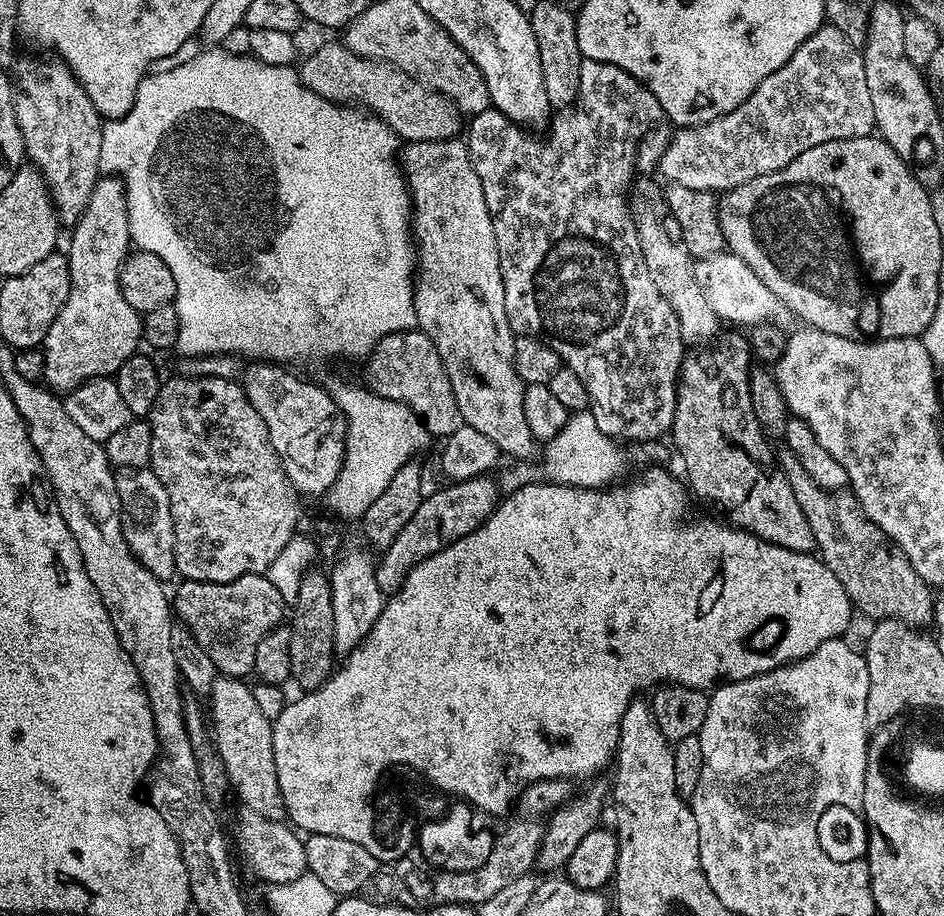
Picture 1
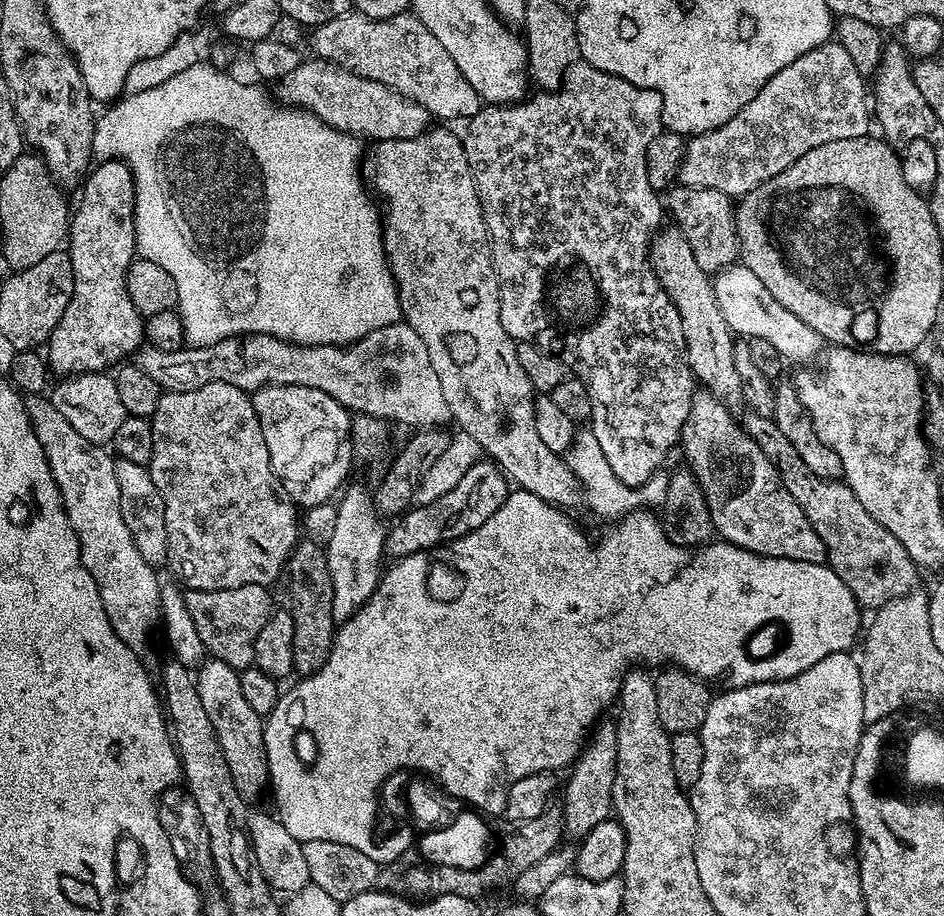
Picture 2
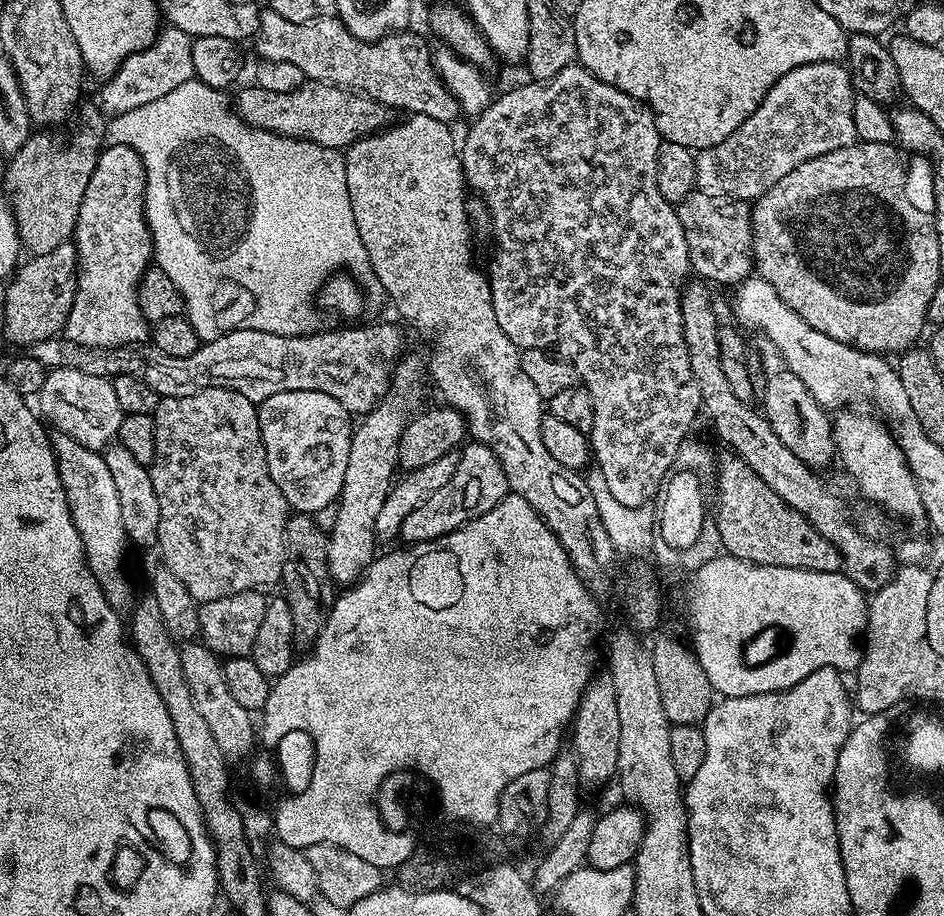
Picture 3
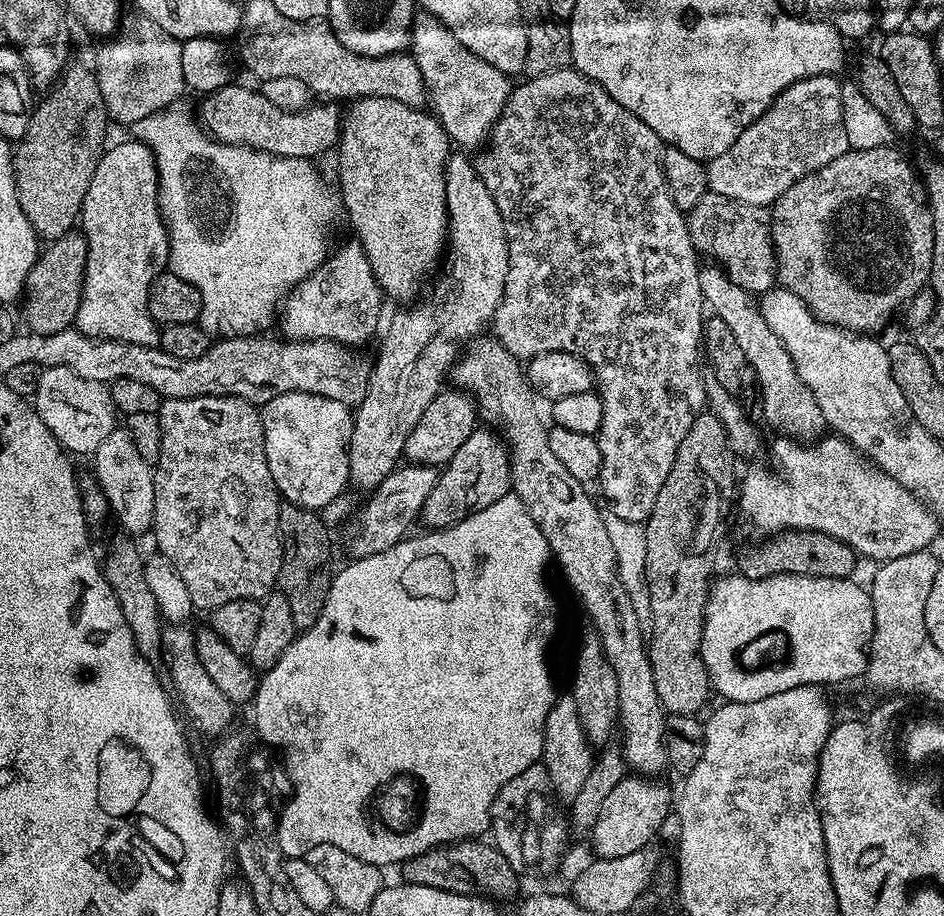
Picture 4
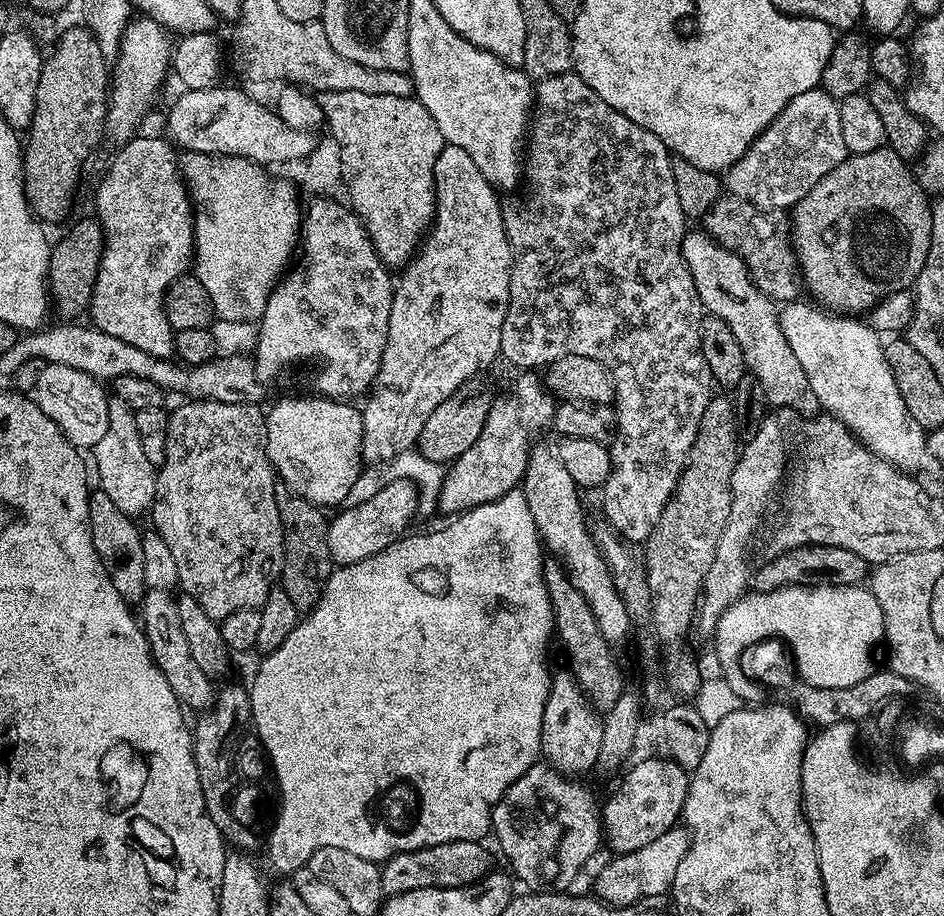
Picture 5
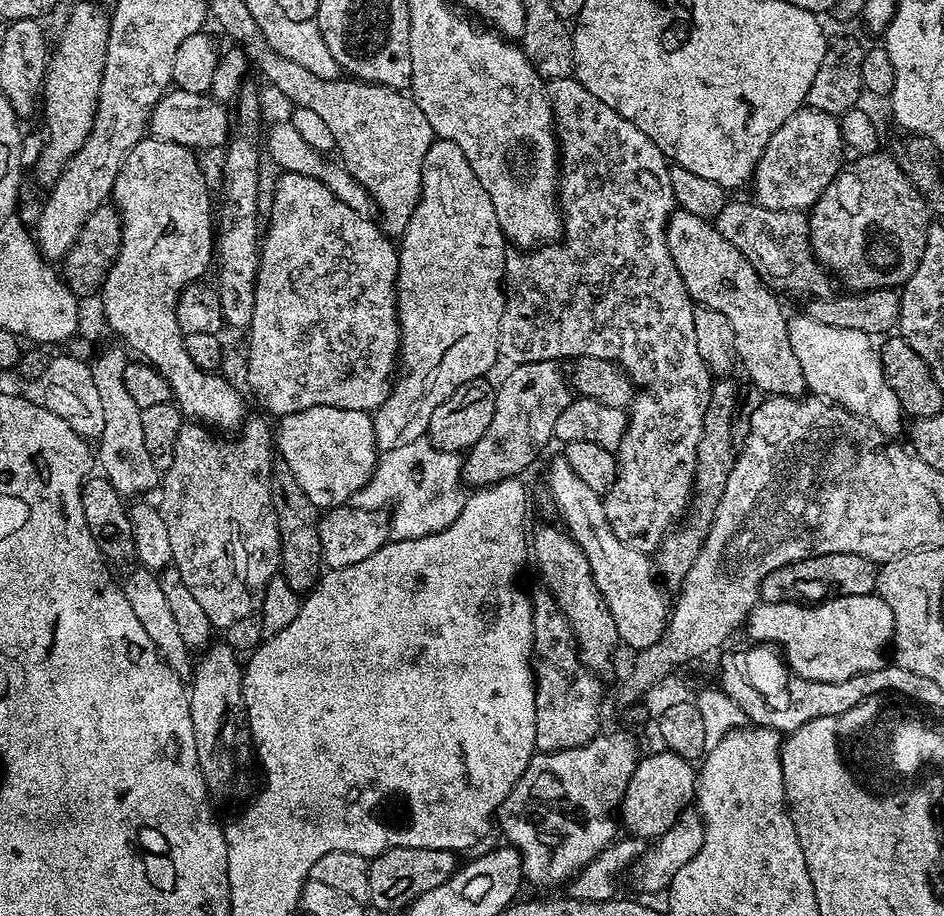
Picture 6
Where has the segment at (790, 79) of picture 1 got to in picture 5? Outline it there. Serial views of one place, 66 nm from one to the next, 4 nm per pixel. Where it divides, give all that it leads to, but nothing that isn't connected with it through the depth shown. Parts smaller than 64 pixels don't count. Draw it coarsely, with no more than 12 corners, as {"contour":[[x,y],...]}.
{"contour":[[798,94],[727,169],[727,195],[791,210],[850,155],[838,100]]}

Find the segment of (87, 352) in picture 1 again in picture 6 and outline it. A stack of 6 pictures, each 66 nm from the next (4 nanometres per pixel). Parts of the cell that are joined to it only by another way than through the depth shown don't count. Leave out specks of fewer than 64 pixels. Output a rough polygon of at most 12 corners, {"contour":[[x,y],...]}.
{"contour":[[193,149],[126,154],[98,301],[189,421],[239,427],[240,392],[186,354],[176,306],[214,264]]}

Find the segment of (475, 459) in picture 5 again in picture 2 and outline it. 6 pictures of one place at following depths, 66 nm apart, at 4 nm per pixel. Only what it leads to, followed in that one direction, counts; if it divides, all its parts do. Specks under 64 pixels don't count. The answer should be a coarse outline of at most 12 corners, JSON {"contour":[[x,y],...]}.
{"contour":[[481,458],[454,490],[409,507],[385,557],[427,552],[478,530],[510,484]]}

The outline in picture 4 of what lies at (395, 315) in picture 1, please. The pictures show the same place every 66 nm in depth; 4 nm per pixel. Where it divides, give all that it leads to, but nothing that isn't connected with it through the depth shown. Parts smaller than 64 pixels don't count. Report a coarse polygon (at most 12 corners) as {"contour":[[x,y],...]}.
{"contour":[[142,118],[168,268],[256,334],[328,257],[311,159]]}

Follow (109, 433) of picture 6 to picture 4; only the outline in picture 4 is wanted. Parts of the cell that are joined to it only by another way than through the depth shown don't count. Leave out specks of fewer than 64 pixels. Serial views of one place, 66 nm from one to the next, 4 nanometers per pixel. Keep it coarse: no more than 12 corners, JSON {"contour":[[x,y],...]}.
{"contour":[[127,427],[94,453],[98,486],[125,533],[154,522],[153,465]]}

